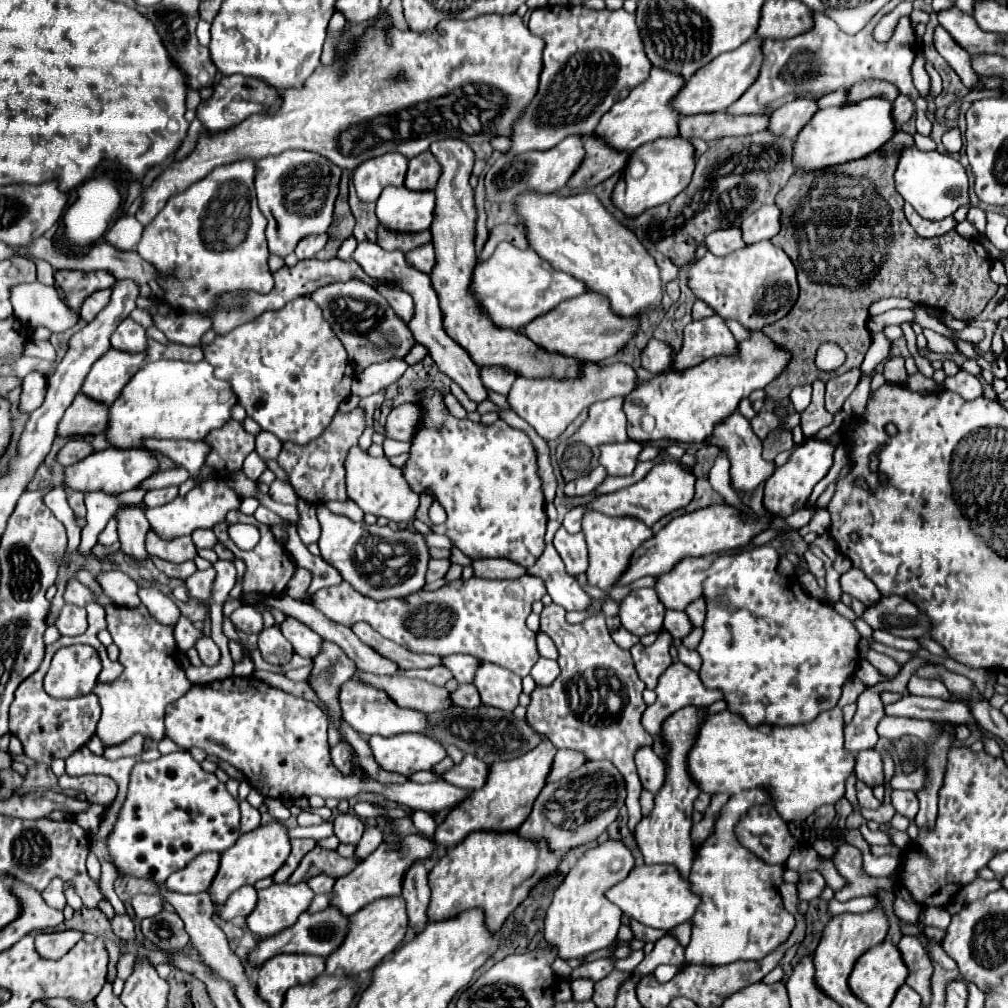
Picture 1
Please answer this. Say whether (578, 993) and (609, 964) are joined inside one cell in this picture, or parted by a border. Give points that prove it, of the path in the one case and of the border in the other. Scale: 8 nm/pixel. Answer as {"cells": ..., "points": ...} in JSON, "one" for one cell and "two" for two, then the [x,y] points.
{"cells":"two","points":[[569,980],[575,980],[576,978],[584,977],[592,979],[594,982]]}

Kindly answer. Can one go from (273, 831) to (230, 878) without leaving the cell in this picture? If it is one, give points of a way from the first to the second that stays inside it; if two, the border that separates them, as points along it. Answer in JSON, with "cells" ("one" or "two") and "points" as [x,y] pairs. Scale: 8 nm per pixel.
{"cells":"one","points":[[259,840],[253,859],[232,881]]}

